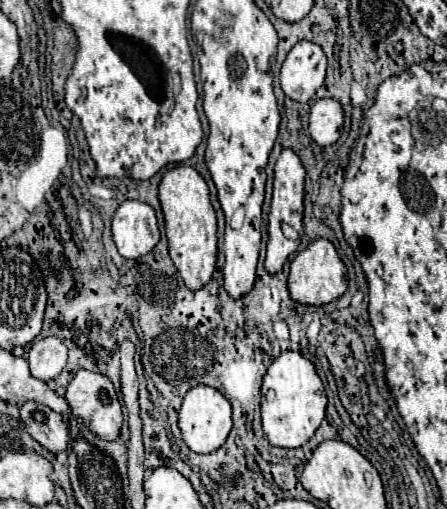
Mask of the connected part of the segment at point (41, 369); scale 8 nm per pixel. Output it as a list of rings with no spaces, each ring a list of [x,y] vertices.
[[[57,337],[37,339],[27,355],[31,375],[39,381],[55,379],[67,363],[67,347]]]

